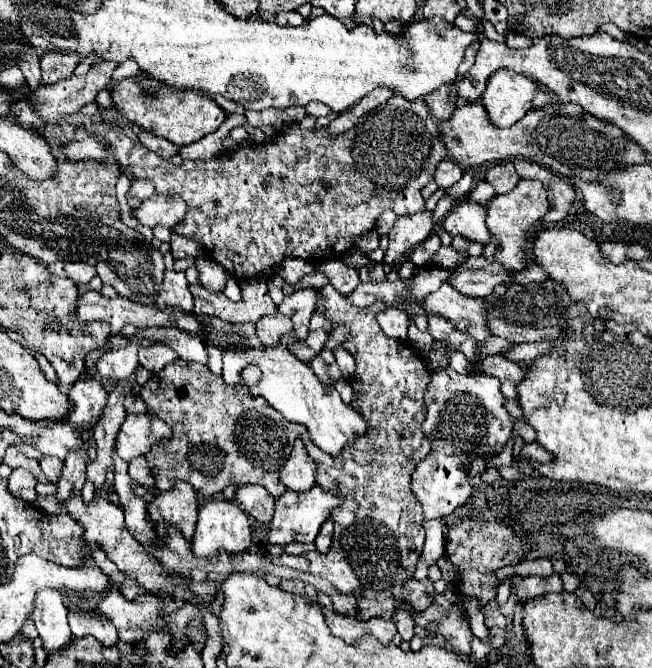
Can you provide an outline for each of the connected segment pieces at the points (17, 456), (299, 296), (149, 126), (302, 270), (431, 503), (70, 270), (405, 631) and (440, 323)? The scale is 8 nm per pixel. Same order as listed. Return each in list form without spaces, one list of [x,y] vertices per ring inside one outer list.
[[[10,446],[10,448],[6,450],[4,464],[12,466],[12,468],[26,468],[26,470],[30,470],[30,472],[36,476],[36,480],[38,480],[38,482],[50,482],[50,480],[48,480],[48,476],[42,472],[40,464],[38,464],[36,460],[32,460],[32,458],[24,456],[24,454],[22,454],[18,448],[14,448],[14,446]]]
[[[304,288],[298,290],[282,300],[278,310],[288,316],[294,322],[294,332],[298,340],[304,340],[308,336],[308,320],[316,310],[316,290],[314,288]]]
[[[148,76],[118,80],[110,90],[110,96],[112,96],[114,108],[122,116],[126,116],[132,124],[138,124],[142,130],[154,136],[170,140],[176,146],[186,146],[200,140],[202,136],[214,132],[226,120],[226,112],[206,94],[200,94],[194,90],[176,90],[168,84],[150,80]]]
[[[286,258],[286,260],[280,264],[280,268],[278,268],[278,274],[280,274],[280,276],[284,278],[284,282],[290,284],[290,286],[298,284],[304,276],[314,274],[314,272],[316,272],[316,268],[314,268],[310,262],[302,260],[302,258]]]
[[[450,366],[432,372],[424,402],[424,432],[430,438],[432,452],[414,470],[412,488],[424,508],[424,518],[434,520],[450,516],[456,508],[464,506],[470,500],[474,492],[468,474],[470,464],[478,458],[498,456],[512,436],[514,420],[504,408],[500,380],[484,372],[458,374]]]
[[[58,260],[50,266],[46,266],[54,276],[62,276],[62,278],[70,278],[74,280],[74,284],[88,284],[94,276],[96,276],[96,268],[86,264],[86,262],[64,262]]]
[[[402,604],[402,606],[394,612],[392,620],[394,620],[394,624],[396,624],[398,634],[402,636],[402,640],[410,642],[412,636],[414,636],[414,626],[416,626],[416,624],[414,624],[414,608],[412,608],[412,604]]]
[[[428,316],[428,324],[430,324],[428,332],[436,340],[444,340],[450,332],[454,332],[454,324],[450,320],[446,320],[444,316]]]

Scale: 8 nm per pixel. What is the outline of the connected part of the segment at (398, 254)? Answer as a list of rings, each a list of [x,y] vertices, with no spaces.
[[[420,212],[414,216],[402,216],[398,218],[396,226],[388,234],[390,246],[384,256],[384,266],[396,266],[402,256],[406,256],[412,248],[412,244],[424,242],[432,234],[432,222],[430,222],[430,212]]]

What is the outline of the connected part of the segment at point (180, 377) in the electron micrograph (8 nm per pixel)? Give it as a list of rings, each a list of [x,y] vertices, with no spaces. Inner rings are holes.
[[[178,360],[178,362],[174,362],[174,364],[168,364],[164,370],[160,370],[160,372],[156,372],[156,374],[152,374],[150,376],[150,380],[142,386],[142,392],[140,392],[140,398],[146,402],[146,406],[148,406],[148,412],[150,414],[154,414],[154,416],[158,416],[158,418],[162,418],[170,428],[174,428],[174,434],[170,436],[170,438],[164,438],[164,440],[160,440],[158,444],[154,444],[144,456],[146,456],[146,460],[148,460],[148,466],[150,466],[150,472],[152,472],[152,476],[154,476],[154,488],[156,488],[156,492],[166,492],[166,490],[170,490],[172,486],[174,486],[174,482],[176,480],[184,480],[184,482],[188,482],[188,484],[192,484],[194,488],[196,488],[196,492],[200,492],[202,496],[212,496],[212,494],[218,494],[218,492],[222,492],[226,486],[230,486],[230,484],[234,484],[234,486],[244,486],[244,484],[260,484],[260,486],[264,486],[274,498],[280,498],[284,492],[286,492],[286,486],[280,482],[280,468],[282,468],[282,464],[286,462],[286,458],[290,456],[290,448],[292,448],[292,444],[294,444],[294,440],[298,438],[298,436],[302,436],[302,434],[306,434],[306,428],[302,428],[300,424],[294,424],[294,422],[288,422],[282,414],[278,414],[274,408],[270,408],[270,404],[266,404],[266,400],[262,400],[260,396],[250,396],[248,392],[246,392],[246,386],[228,386],[224,380],[222,380],[222,376],[216,376],[216,374],[212,374],[210,370],[208,370],[208,366],[204,366],[204,364],[196,364],[196,362],[184,362],[184,360]]]

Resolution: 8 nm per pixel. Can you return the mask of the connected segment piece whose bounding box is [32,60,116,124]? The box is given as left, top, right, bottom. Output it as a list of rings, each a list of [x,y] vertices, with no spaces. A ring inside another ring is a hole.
[[[98,62],[88,74],[72,74],[58,84],[40,86],[34,90],[34,110],[50,124],[68,114],[76,114],[84,104],[96,100],[96,94],[110,86],[112,72],[116,70],[116,62]]]

